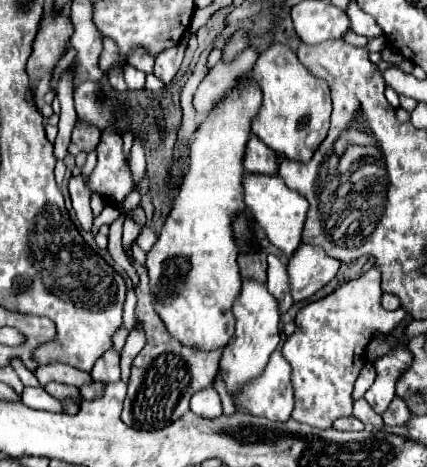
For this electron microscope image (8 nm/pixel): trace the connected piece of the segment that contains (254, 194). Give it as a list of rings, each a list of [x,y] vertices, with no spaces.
[[[244,174],[242,188],[244,188],[246,210],[256,220],[256,224],[264,230],[268,242],[276,246],[276,250],[284,252],[284,256],[292,256],[294,248],[298,248],[300,244],[302,224],[306,220],[306,210],[308,210],[306,198],[286,188],[284,180],[278,174]]]

